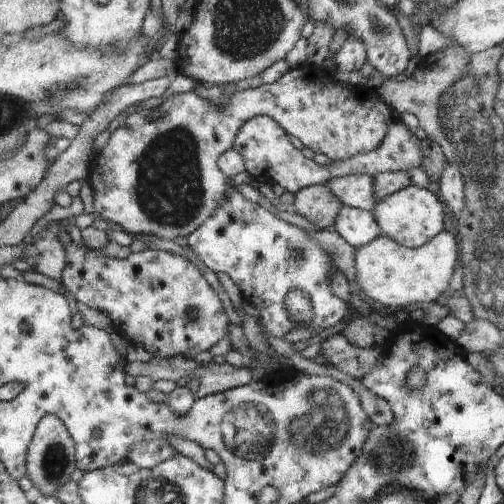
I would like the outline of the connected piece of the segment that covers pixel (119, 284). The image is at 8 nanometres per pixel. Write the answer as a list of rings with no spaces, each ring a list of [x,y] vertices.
[[[72,242],[66,248],[67,266],[61,280],[76,300],[91,308],[107,312],[118,333],[129,341],[138,342],[154,356],[176,357],[184,355],[193,358],[201,350],[209,350],[217,338],[225,334],[227,318],[219,306],[217,296],[197,274],[195,266],[184,256],[176,256],[163,250],[147,250],[132,253],[129,258],[119,260],[101,256],[97,249],[90,249]]]

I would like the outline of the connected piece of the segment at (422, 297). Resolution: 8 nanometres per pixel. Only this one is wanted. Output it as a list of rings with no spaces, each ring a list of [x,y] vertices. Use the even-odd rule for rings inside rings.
[[[443,230],[433,240],[415,249],[399,246],[385,235],[375,236],[371,242],[354,250],[356,287],[361,290],[362,299],[370,298],[379,306],[407,306],[431,302],[440,293],[448,290],[447,284],[458,263],[456,237]]]

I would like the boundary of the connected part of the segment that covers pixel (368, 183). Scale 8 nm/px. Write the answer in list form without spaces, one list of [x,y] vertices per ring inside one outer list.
[[[363,174],[329,178],[322,183],[342,205],[365,212],[371,211],[375,206],[373,184],[374,177]]]

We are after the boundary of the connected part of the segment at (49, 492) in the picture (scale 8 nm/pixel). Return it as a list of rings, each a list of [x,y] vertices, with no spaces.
[[[45,415],[38,424],[27,456],[27,478],[45,496],[55,497],[57,490],[71,481],[77,466],[77,446],[66,423],[55,415]]]

